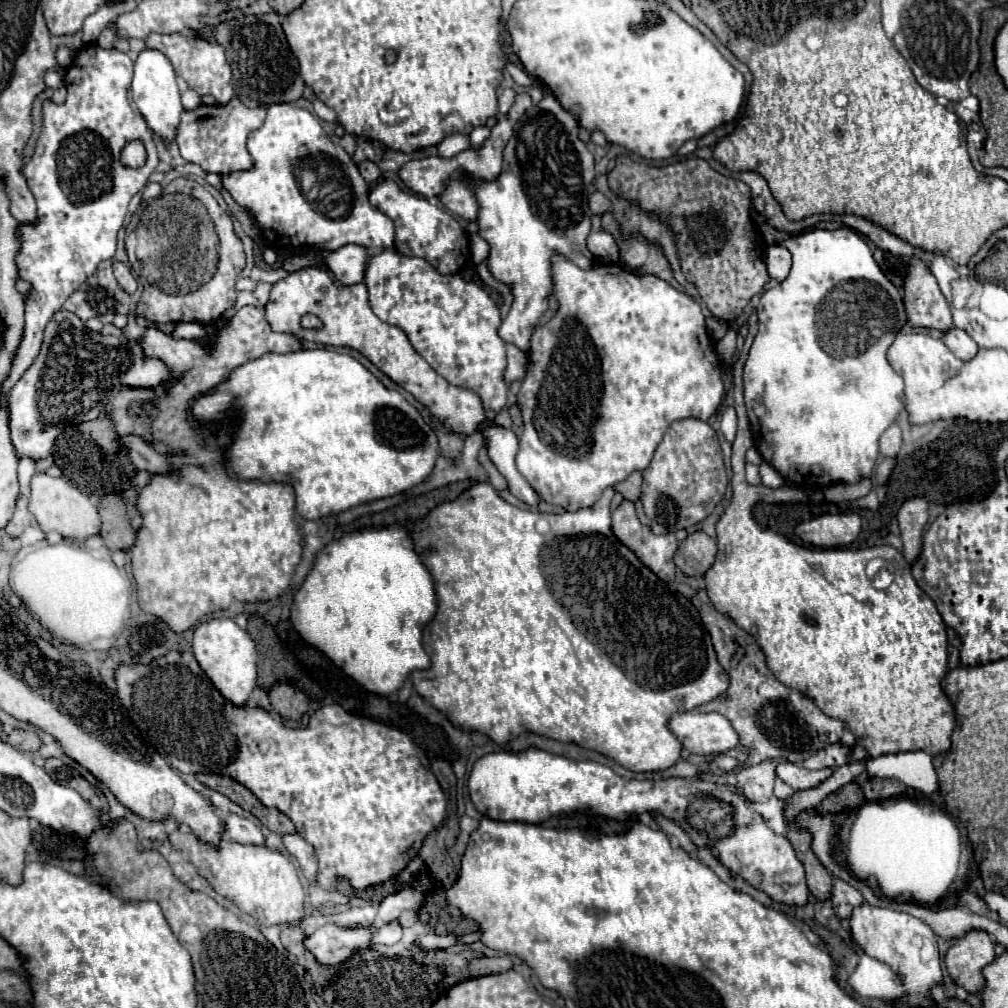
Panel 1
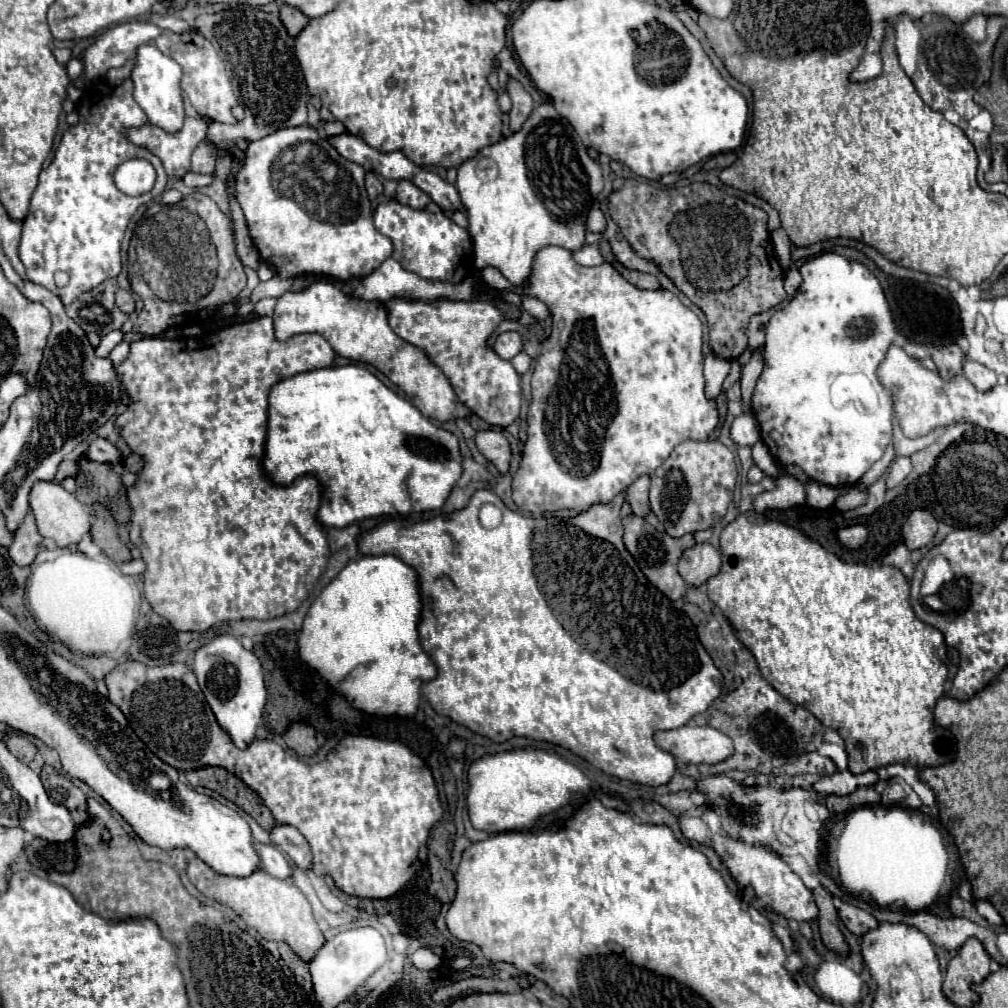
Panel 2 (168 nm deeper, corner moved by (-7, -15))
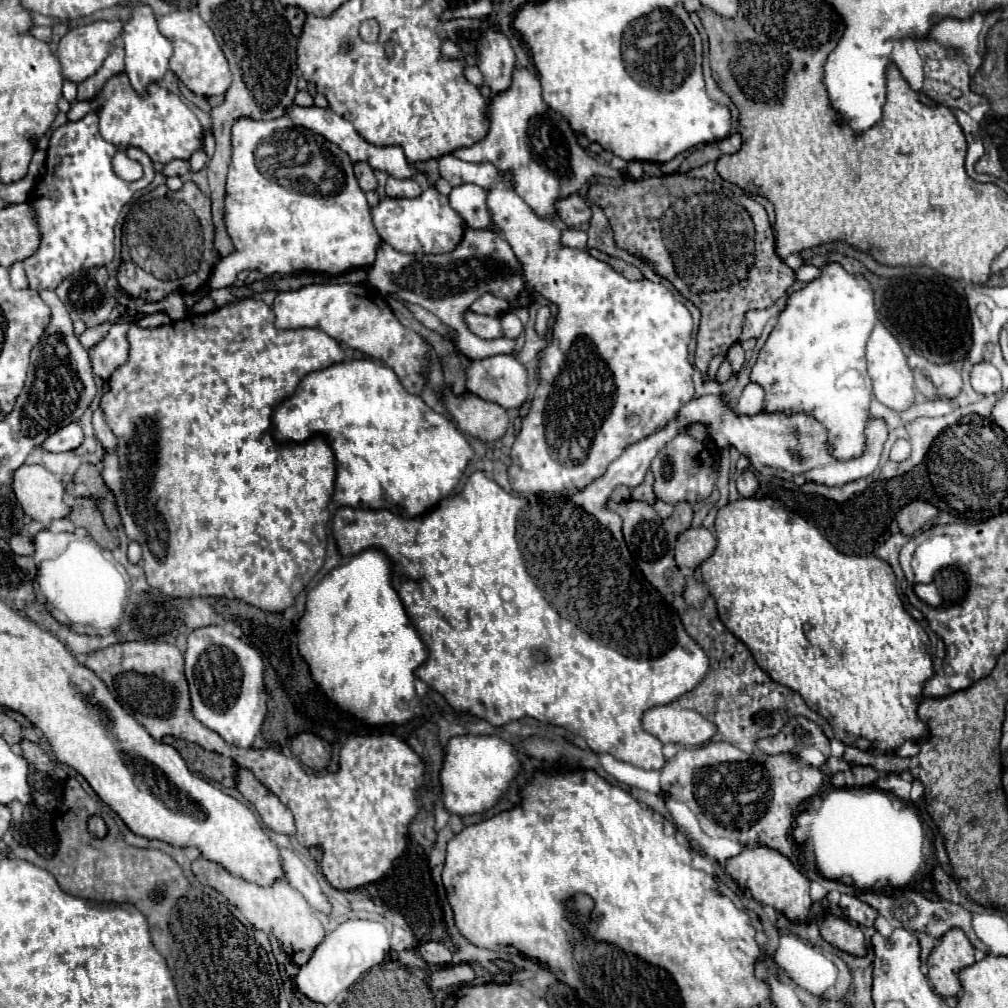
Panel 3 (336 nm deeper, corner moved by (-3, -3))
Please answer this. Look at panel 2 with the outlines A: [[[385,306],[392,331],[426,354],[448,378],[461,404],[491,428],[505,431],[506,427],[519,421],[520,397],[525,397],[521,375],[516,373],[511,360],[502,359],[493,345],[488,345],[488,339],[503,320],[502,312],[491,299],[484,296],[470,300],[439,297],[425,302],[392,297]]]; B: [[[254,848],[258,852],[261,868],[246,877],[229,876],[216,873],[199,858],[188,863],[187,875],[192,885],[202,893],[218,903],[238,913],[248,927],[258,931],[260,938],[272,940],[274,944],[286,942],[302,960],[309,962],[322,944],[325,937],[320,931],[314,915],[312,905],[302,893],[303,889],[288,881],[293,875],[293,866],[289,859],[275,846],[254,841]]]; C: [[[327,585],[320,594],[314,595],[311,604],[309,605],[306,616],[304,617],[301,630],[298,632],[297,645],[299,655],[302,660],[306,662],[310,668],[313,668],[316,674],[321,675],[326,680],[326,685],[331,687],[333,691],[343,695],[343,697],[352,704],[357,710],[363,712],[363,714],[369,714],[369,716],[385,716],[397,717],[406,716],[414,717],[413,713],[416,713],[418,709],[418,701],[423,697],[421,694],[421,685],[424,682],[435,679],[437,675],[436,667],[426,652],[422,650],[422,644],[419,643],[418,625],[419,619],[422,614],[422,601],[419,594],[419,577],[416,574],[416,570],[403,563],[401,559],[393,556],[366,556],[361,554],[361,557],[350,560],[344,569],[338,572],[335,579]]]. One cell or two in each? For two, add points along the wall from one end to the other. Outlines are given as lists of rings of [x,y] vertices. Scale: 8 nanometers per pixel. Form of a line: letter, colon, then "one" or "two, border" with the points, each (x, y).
A: one
B: two, border (260, 868), (274, 876), (287, 879)
C: one

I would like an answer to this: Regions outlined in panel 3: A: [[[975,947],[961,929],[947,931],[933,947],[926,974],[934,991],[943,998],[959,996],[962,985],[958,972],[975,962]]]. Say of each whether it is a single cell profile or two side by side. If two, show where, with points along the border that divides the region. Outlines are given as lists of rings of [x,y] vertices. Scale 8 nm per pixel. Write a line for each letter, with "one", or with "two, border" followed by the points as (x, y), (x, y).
A: one

